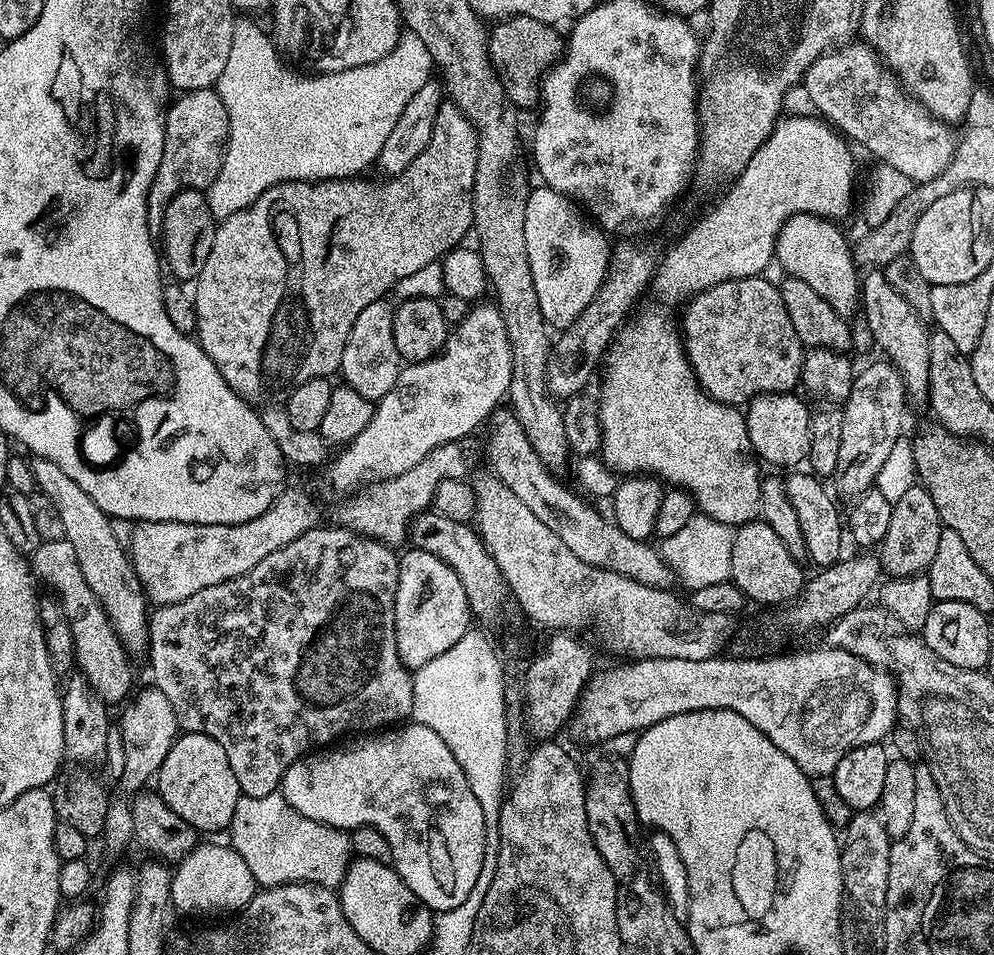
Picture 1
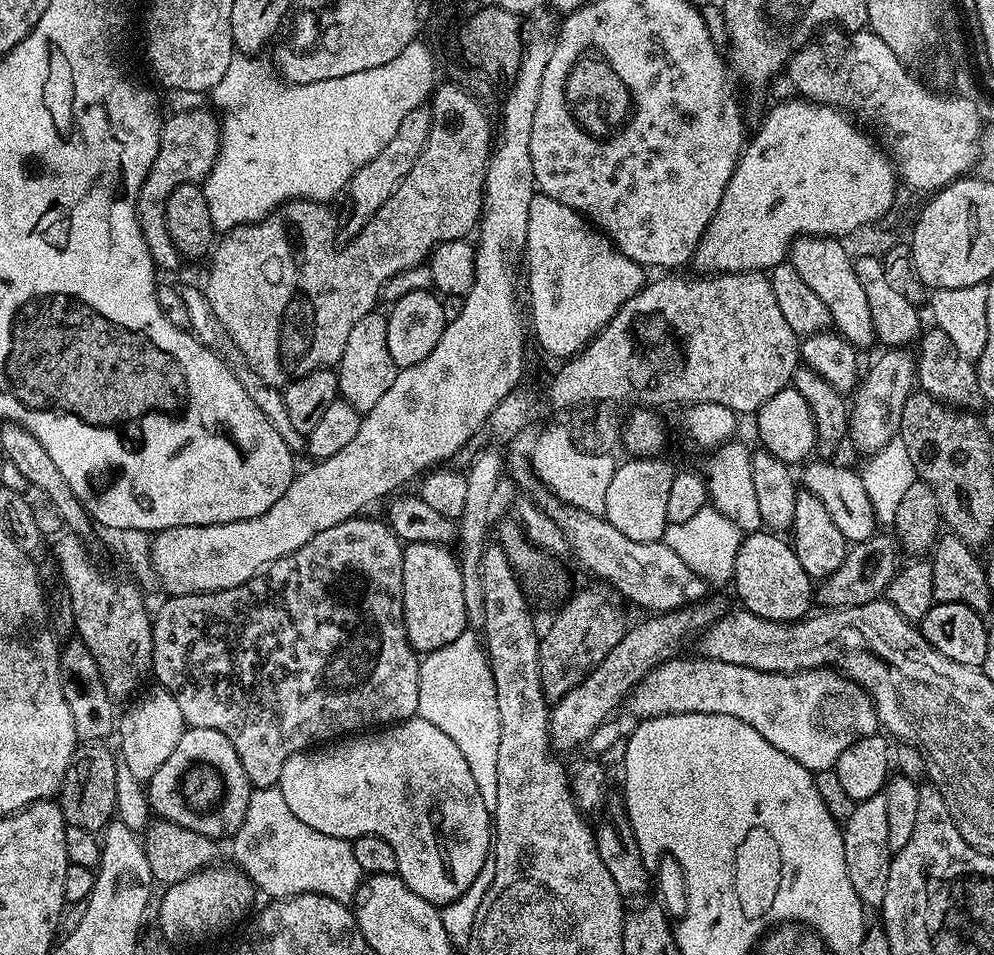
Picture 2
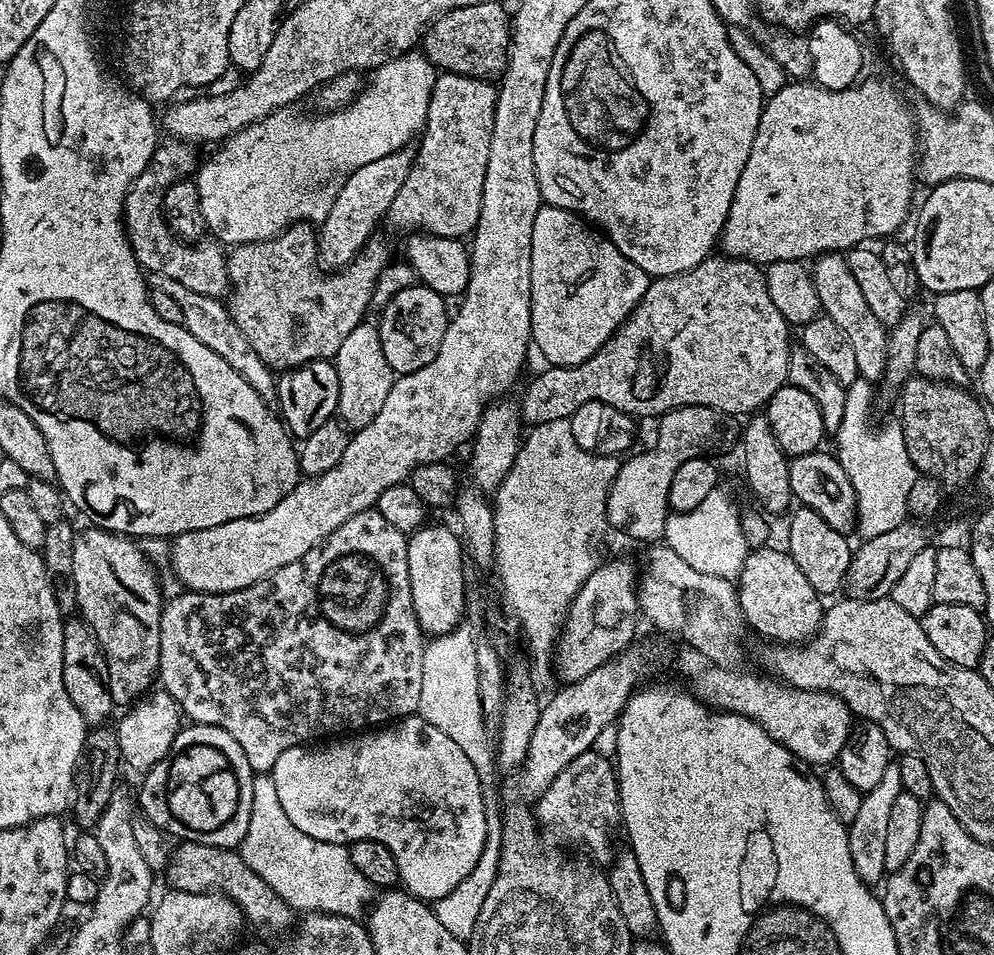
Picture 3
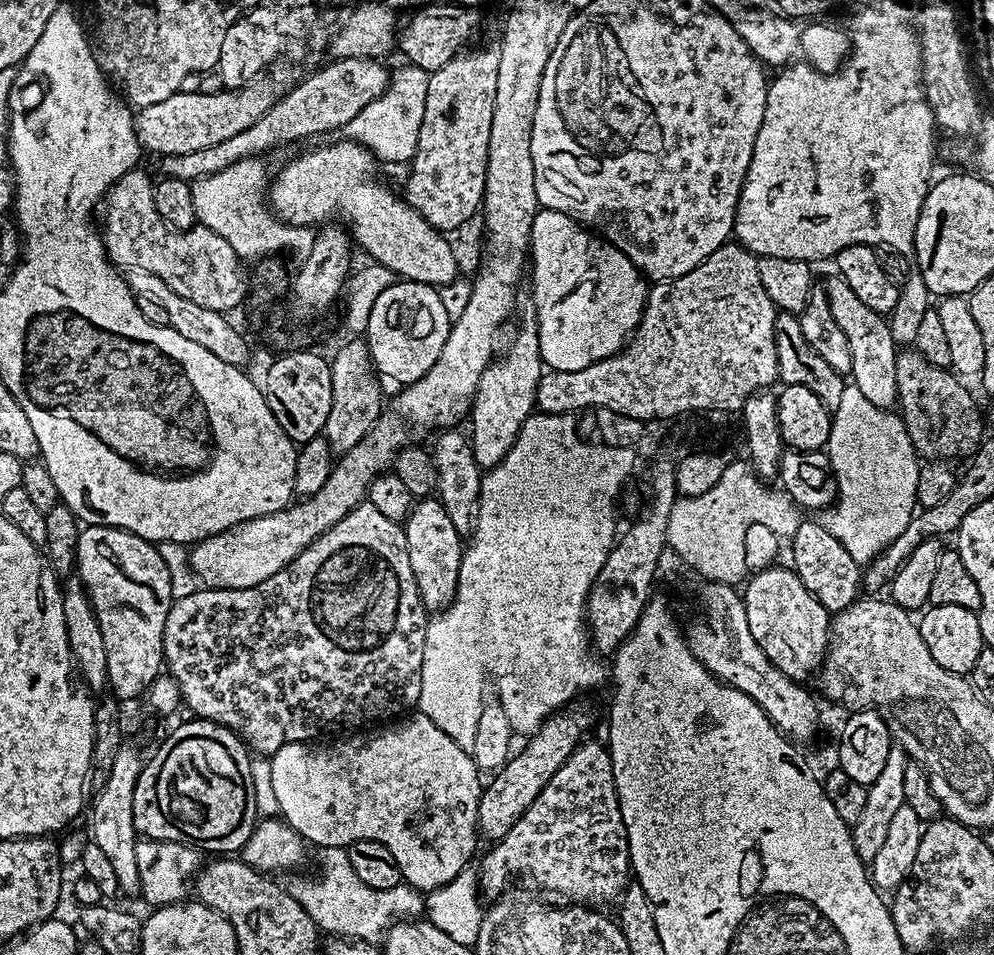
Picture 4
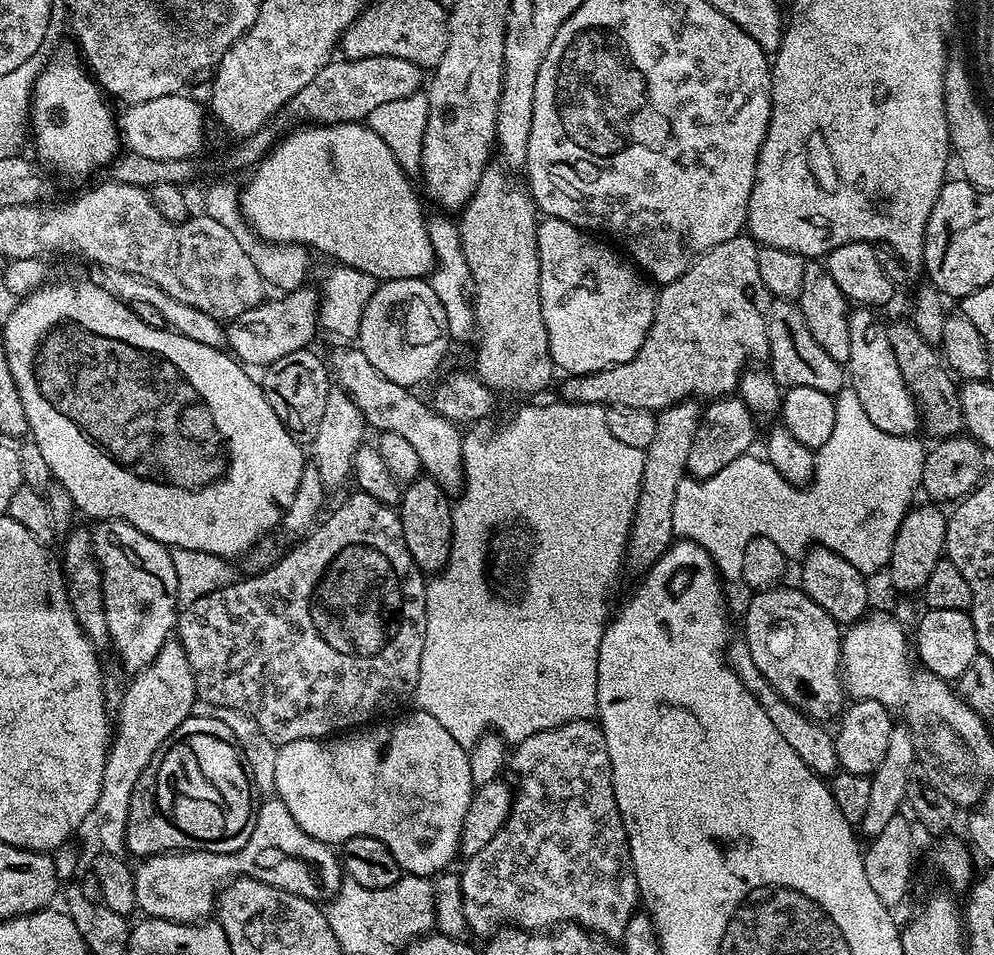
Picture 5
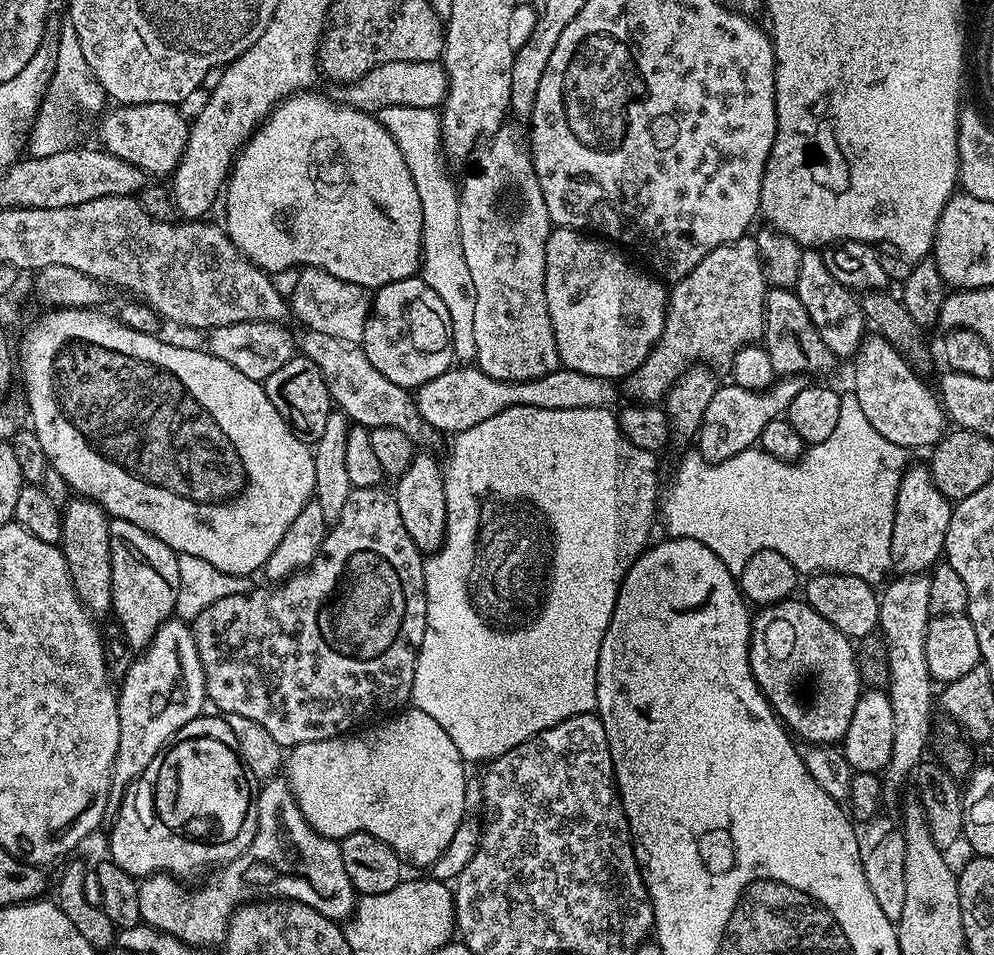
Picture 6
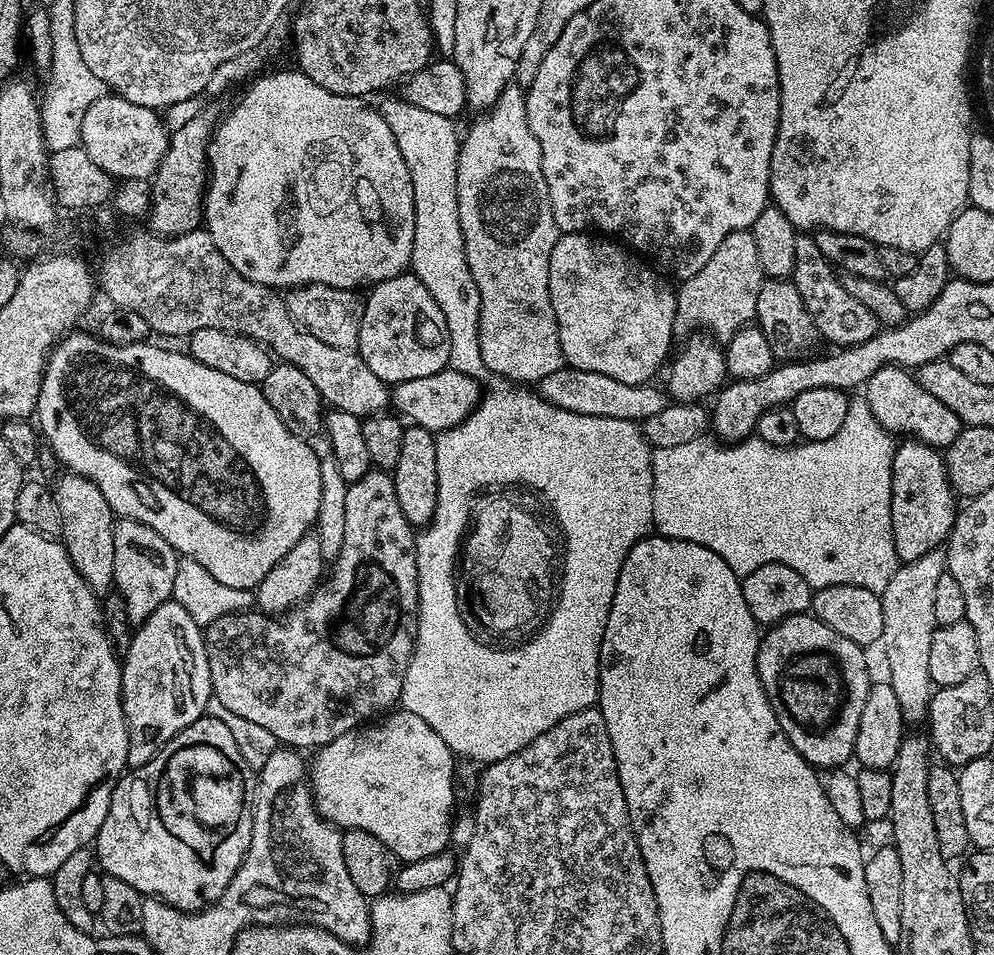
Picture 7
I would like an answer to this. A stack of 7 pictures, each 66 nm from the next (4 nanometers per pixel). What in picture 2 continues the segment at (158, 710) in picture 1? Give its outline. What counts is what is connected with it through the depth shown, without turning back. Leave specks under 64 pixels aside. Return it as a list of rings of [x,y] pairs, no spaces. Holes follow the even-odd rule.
[[[159,686],[141,691],[126,707],[126,712],[119,715],[116,724],[116,739],[118,738],[120,744],[118,752],[129,767],[130,774],[144,784],[170,758],[171,751],[178,746],[178,741],[188,725],[182,718],[182,710],[174,696]]]

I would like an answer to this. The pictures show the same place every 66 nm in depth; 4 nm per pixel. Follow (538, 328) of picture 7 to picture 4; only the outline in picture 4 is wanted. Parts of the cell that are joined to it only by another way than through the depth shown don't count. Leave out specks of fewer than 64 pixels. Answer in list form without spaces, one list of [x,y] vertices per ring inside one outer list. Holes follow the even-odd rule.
[[[528,310],[528,313],[521,318],[520,329],[513,334],[508,349],[502,352],[486,366],[470,409],[470,421],[472,420],[470,443],[481,470],[490,469],[495,464],[500,464],[502,458],[506,458],[526,418],[532,415],[536,408],[536,391],[540,379],[545,374],[546,365],[540,357],[535,311]]]

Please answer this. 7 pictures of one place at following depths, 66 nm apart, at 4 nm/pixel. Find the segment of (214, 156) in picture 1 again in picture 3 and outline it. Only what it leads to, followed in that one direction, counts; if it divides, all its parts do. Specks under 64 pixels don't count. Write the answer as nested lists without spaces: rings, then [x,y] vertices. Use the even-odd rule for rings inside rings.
[[[164,138],[157,143],[154,154],[152,155],[151,162],[146,166],[146,170],[142,170],[142,174],[138,174],[138,178],[134,178],[134,182],[130,186],[130,190],[126,194],[124,199],[124,230],[128,234],[128,241],[132,247],[132,253],[136,255],[136,260],[141,266],[141,269],[145,273],[151,274],[152,276],[165,276],[166,278],[174,278],[174,282],[182,282],[182,286],[186,286],[186,290],[194,290],[194,294],[204,294],[206,296],[214,296],[217,298],[223,297],[225,293],[229,291],[230,285],[228,283],[228,262],[226,259],[225,249],[220,248],[196,248],[200,246],[193,246],[191,243],[185,242],[180,239],[179,236],[175,236],[174,233],[168,229],[168,224],[164,221],[164,195],[166,190],[171,184],[176,184],[179,180],[187,180],[195,173],[198,167],[198,159],[196,160],[196,152],[191,143],[186,140],[178,140],[175,138]]]

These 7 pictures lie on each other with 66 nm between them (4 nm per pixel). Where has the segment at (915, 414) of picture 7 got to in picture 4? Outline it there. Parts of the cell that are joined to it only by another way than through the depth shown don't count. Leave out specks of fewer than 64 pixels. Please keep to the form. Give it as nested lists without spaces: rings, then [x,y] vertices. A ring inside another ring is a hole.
[[[832,274],[828,284],[823,285],[824,292],[830,302],[830,312],[834,314],[834,320],[838,322],[838,327],[842,329],[842,334],[846,334],[846,342],[850,342],[850,373],[851,383],[862,390],[874,406],[888,410],[897,403],[896,399],[896,357],[898,346],[890,334],[890,326],[887,319],[881,313],[870,310],[859,300],[858,294],[850,290],[850,285],[846,283],[839,274]]]

